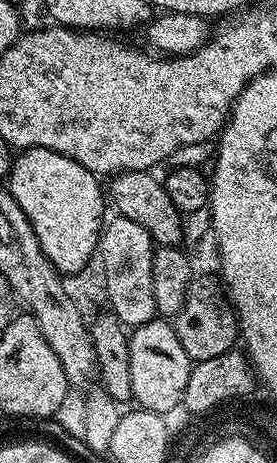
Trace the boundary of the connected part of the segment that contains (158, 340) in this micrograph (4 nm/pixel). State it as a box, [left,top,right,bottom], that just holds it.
[129,317,193,413]

